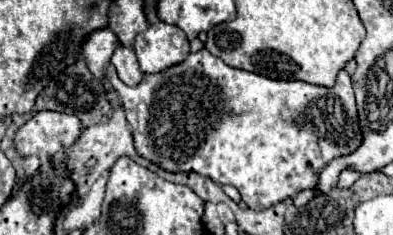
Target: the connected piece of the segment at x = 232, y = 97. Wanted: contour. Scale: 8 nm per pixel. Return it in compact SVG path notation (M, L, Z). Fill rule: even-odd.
M199 50L195 54L189 54L181 64L175 64L163 72L157 72L157 74L145 74L141 84L137 88L131 88L131 86L125 86L117 74L115 74L115 68L109 66L107 68L107 76L113 84L113 88L117 90L117 94L121 96L121 102L123 102L123 108L125 108L125 116L127 116L127 122L129 126L133 128L133 142L135 142L135 150L139 156L147 158L149 162L157 164L159 168L167 170L167 172L197 172L201 176L207 176L211 178L213 182L219 182L219 184L231 184L239 190L241 194L241 200L251 208L251 210L261 210L261 208L269 208L271 204L277 204L277 202L283 202L287 198L295 198L301 190L307 190L307 188L313 188L319 180L319 174L321 170L337 156L345 156L349 152L355 152L357 146L361 144L361 130L359 130L359 122L357 122L357 110L355 110L355 96L353 96L353 88L351 88L351 78L345 70L339 72L337 76L337 84L333 88L323 88L323 86L313 86L313 84L305 84L305 82L299 82L299 80L269 80L265 76L257 76L257 74L251 74L251 72L245 72L245 70L237 70L237 68L231 68L227 66L221 58L209 54L209 50ZM207 106L213 106L213 126L211 130L199 130L199 108L207 108Z

